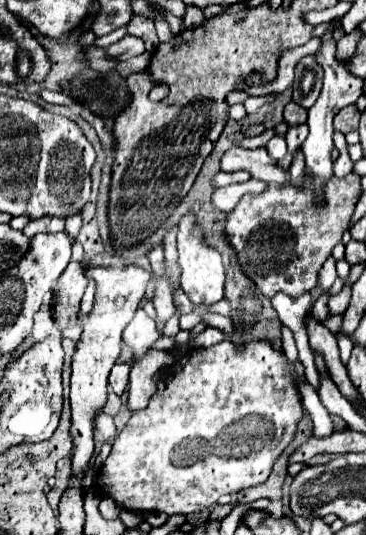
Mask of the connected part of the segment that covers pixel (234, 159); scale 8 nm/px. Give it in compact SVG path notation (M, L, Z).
M240 145L230 147L220 161L222 171L248 171L254 179L266 181L268 185L284 185L286 169L282 169L266 149L244 149Z

